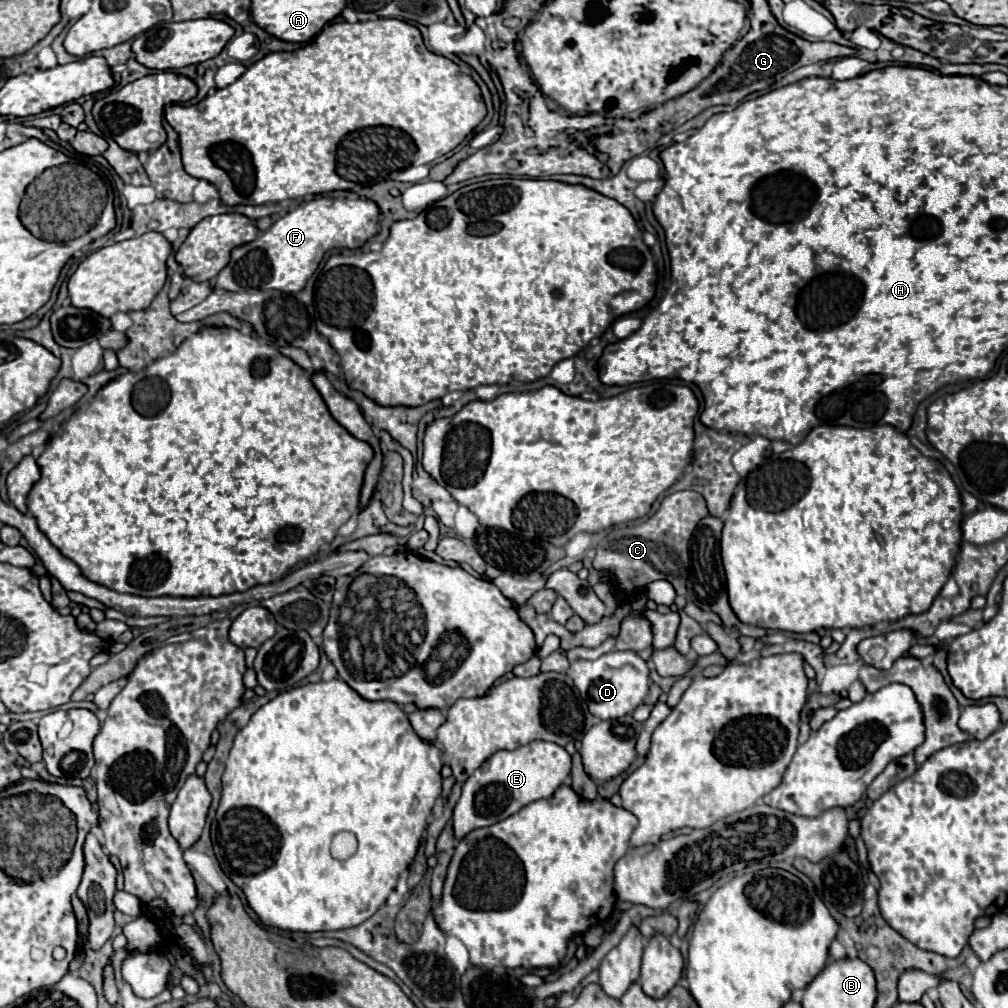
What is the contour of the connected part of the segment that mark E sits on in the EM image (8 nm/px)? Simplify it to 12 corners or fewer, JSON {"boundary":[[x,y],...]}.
{"boundary":[[555,742],[499,750],[463,784],[455,838],[549,798],[571,772]]}

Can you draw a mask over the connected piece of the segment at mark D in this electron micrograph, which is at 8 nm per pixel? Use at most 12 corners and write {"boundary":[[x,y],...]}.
{"boundary":[[635,652],[577,660],[573,678],[589,712],[613,720],[649,692]]}

